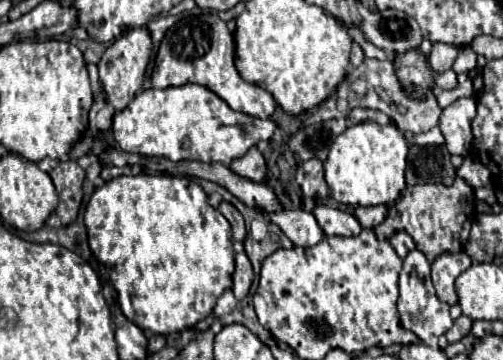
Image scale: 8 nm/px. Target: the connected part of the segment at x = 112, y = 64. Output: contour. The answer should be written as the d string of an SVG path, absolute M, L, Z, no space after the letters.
M134 27L126 31L120 39L116 39L102 55L98 63L98 75L100 75L100 83L106 93L106 99L116 111L124 109L134 99L136 91L142 87L144 73L150 61L150 53L152 53L152 41L150 41L146 27Z

